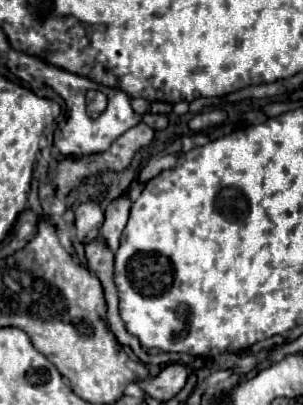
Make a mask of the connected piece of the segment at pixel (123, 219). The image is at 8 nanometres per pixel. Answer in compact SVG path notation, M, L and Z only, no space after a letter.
M119 196L105 210L105 222L101 226L101 238L105 240L105 244L111 252L115 252L119 246L121 232L127 224L127 218L129 218L129 208L131 208L129 198Z

